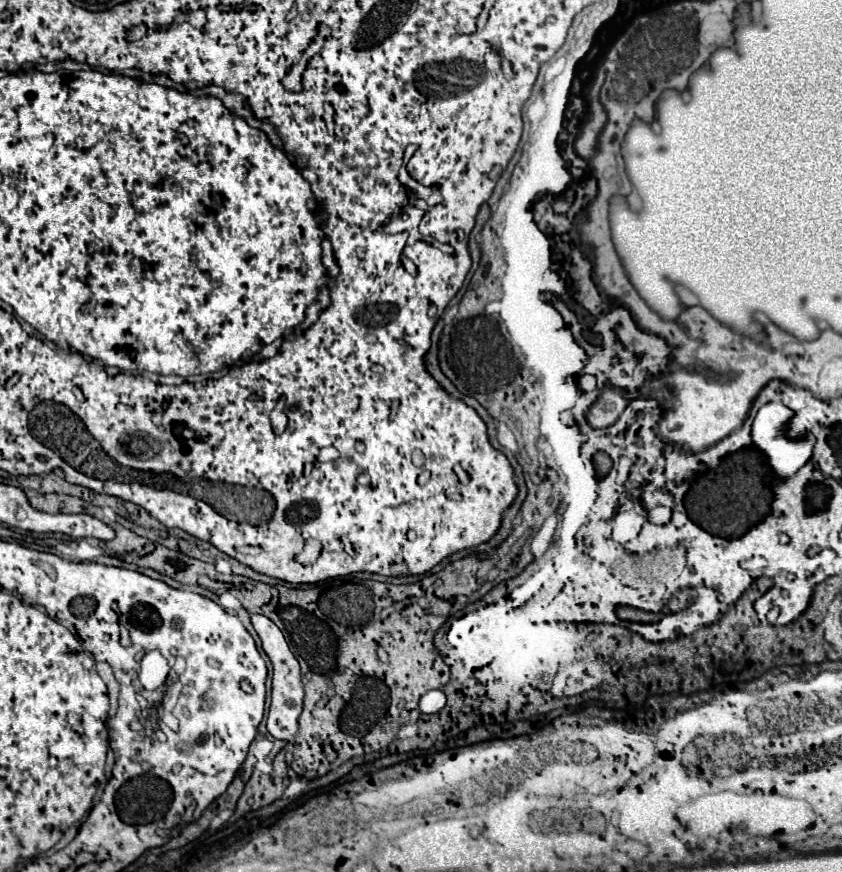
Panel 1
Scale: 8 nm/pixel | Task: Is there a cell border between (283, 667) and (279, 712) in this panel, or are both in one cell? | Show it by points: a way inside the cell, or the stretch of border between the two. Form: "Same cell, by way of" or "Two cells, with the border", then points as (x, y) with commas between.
Same cell, by way of (278, 700)

